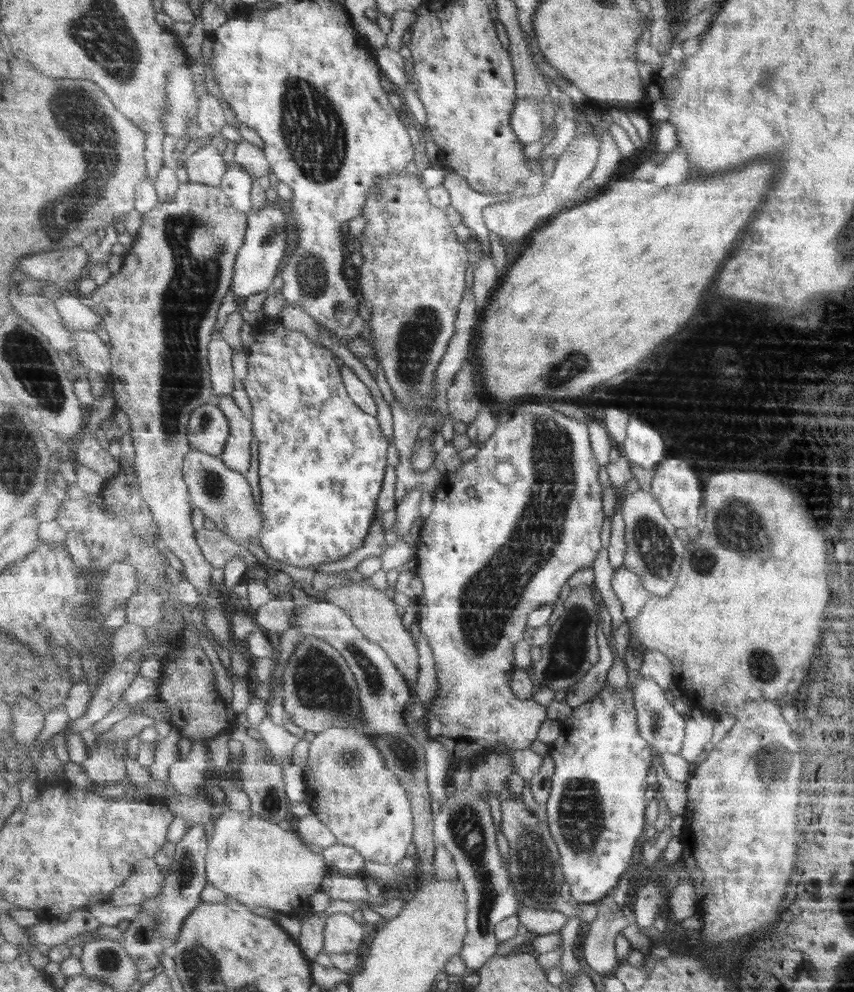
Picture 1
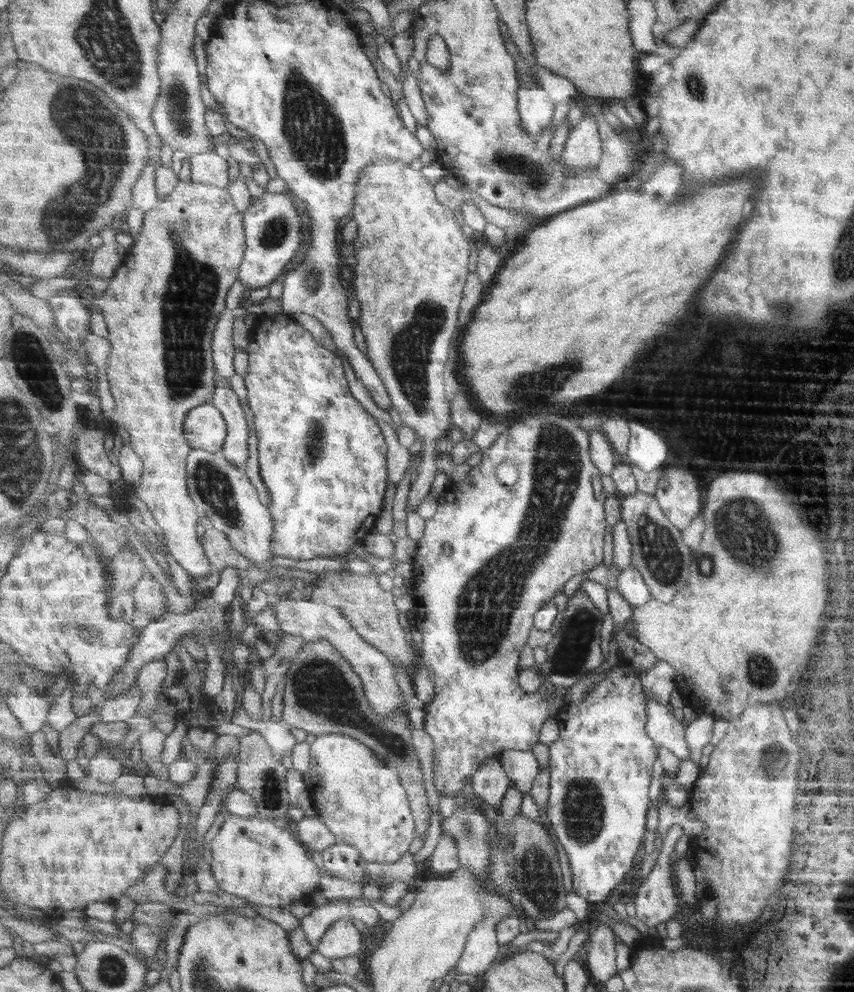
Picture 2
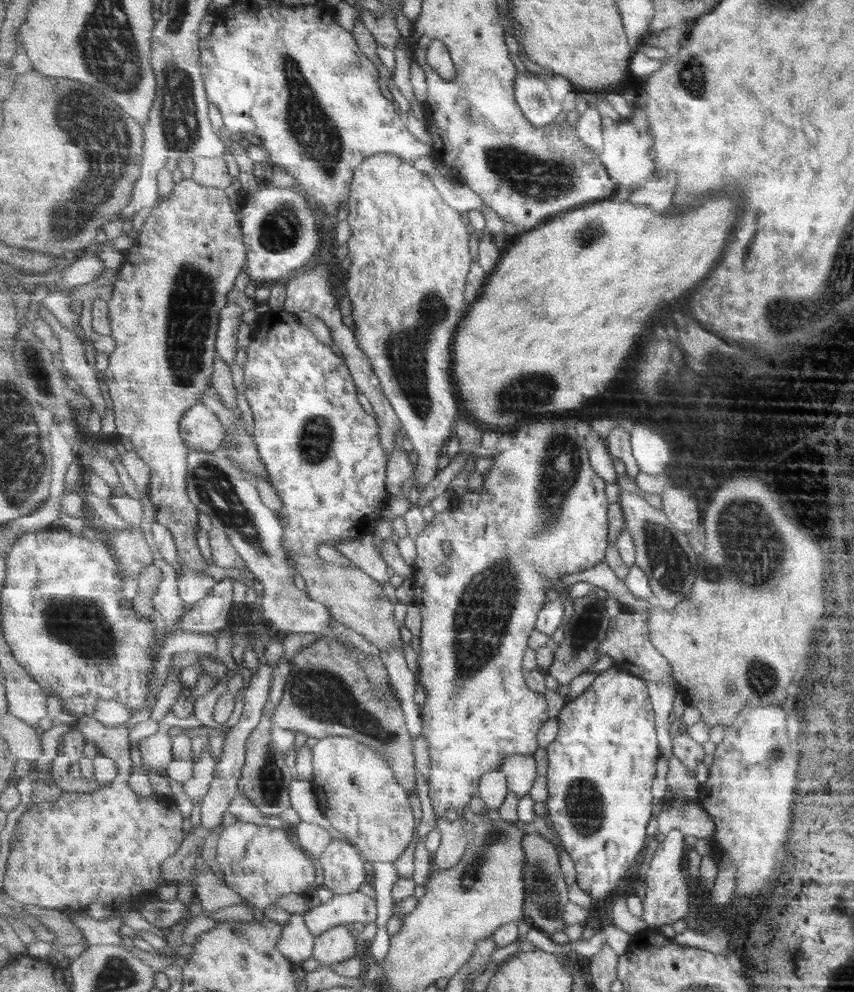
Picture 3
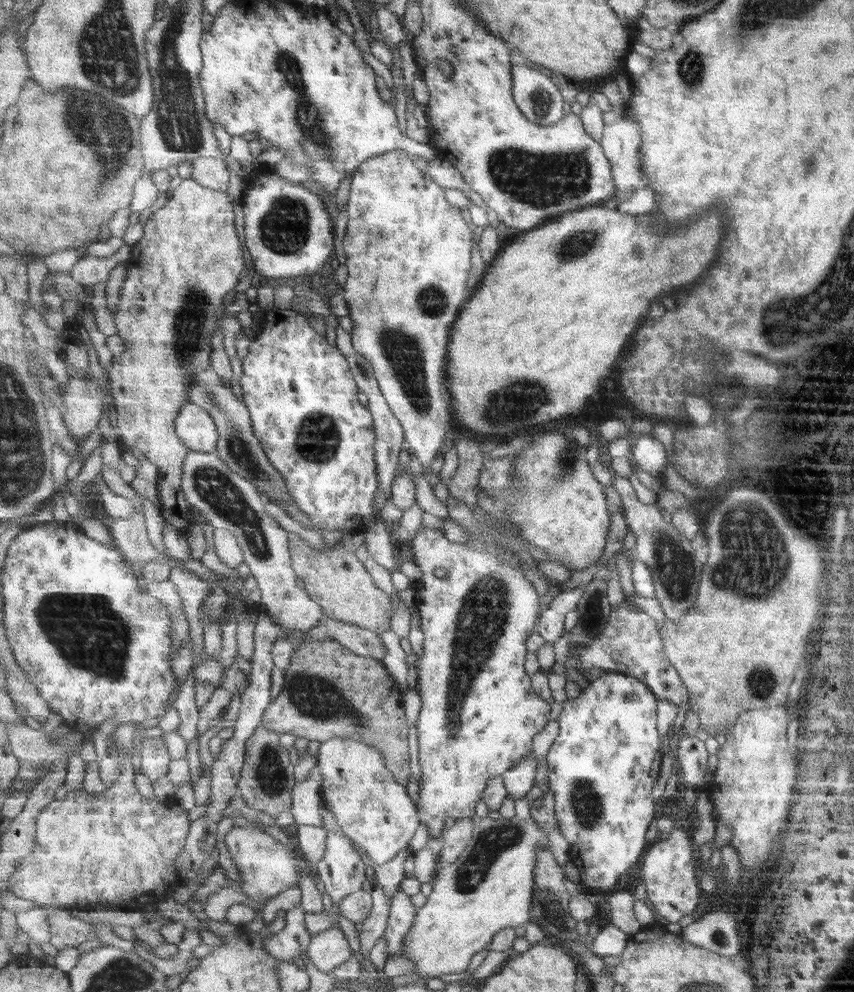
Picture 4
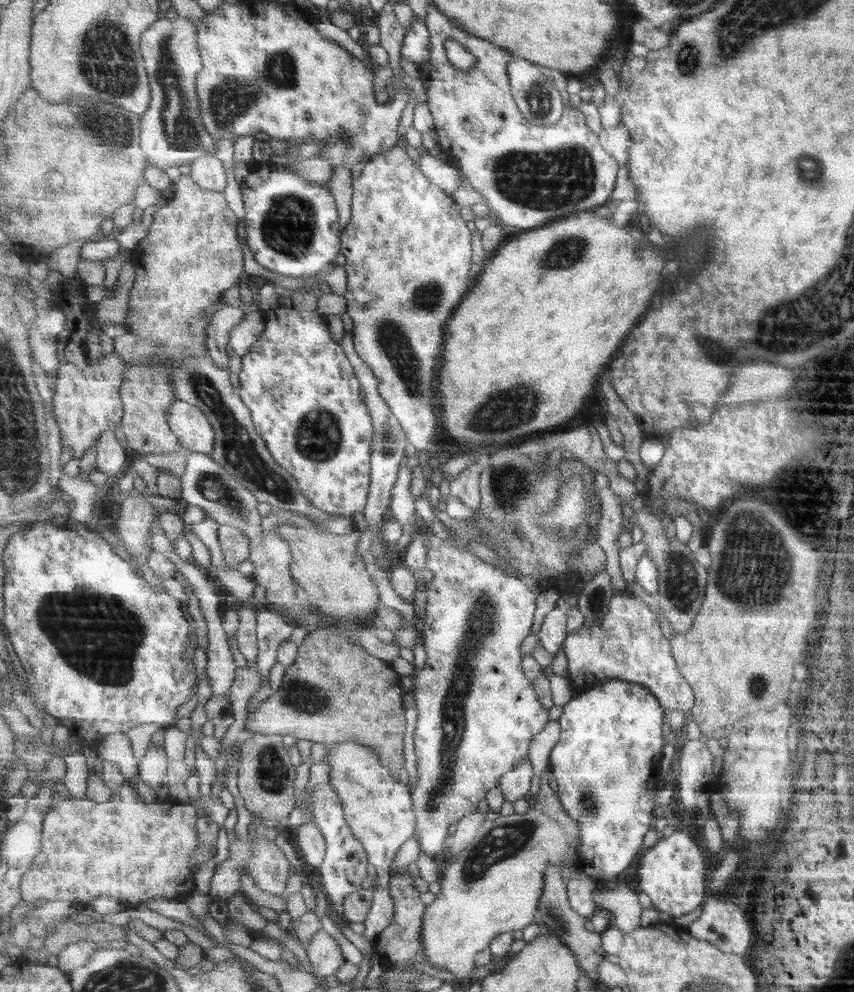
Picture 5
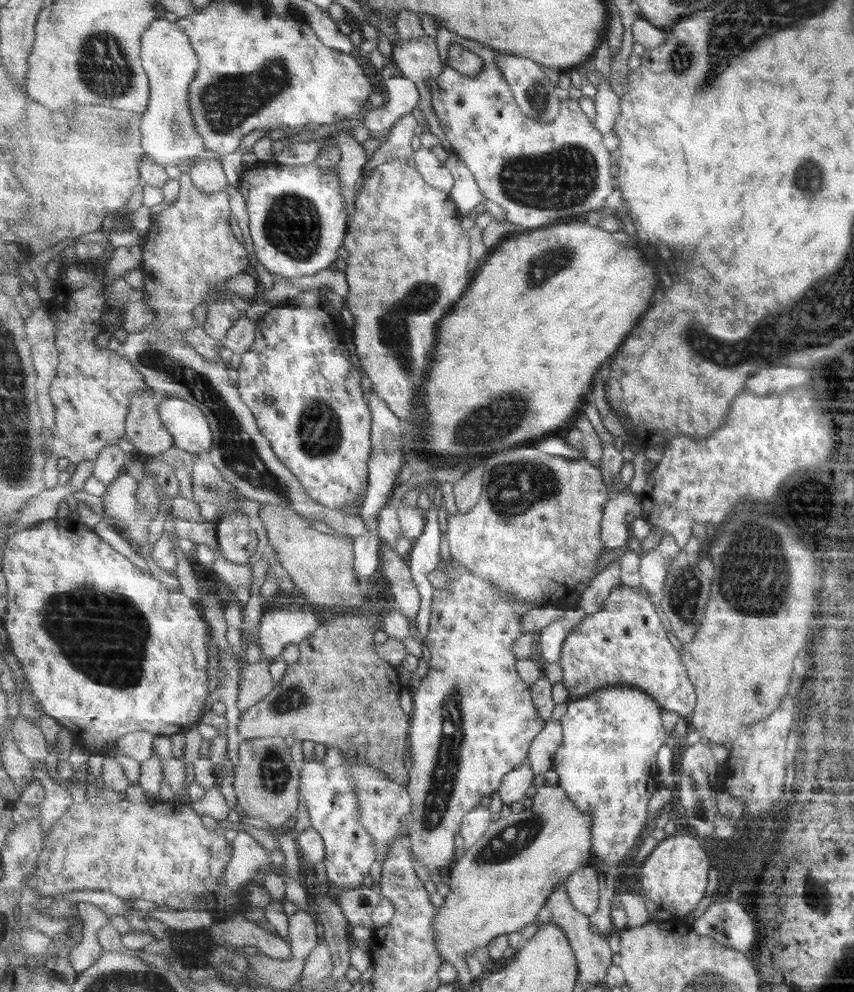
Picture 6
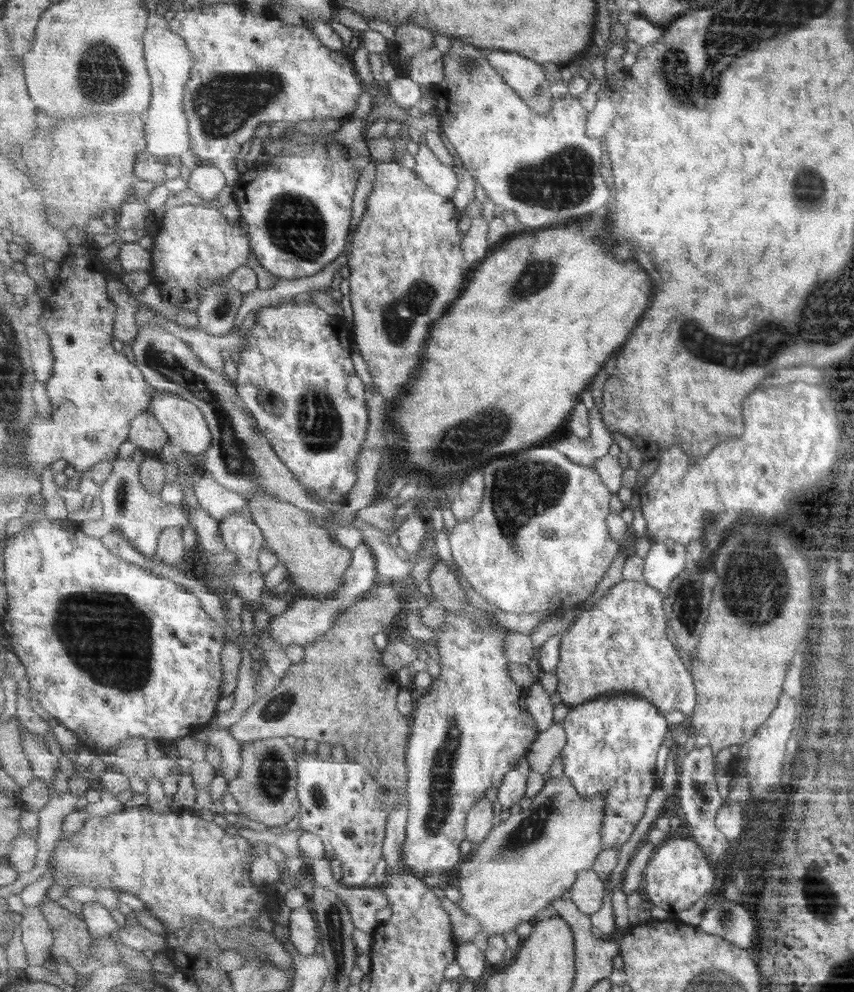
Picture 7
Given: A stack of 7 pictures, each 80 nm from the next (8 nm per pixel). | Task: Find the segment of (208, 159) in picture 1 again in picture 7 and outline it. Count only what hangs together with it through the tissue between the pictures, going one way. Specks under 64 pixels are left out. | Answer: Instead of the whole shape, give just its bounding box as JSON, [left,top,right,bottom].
[188,164,227,201]

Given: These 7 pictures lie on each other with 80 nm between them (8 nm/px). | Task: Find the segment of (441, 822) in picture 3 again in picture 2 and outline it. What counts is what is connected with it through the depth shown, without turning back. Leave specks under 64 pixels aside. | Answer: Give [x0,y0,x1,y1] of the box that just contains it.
[411,729,459,876]

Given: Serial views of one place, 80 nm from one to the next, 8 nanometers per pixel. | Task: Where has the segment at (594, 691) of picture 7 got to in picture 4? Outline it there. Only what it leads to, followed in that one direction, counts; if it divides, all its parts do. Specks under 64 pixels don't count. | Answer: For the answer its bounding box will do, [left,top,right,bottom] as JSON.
[575,599,690,708]

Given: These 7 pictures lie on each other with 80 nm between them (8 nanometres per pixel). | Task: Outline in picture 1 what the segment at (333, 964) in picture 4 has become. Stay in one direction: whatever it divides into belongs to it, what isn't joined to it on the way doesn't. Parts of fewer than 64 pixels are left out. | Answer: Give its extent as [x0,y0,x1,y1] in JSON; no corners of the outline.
[324,913,365,954]

